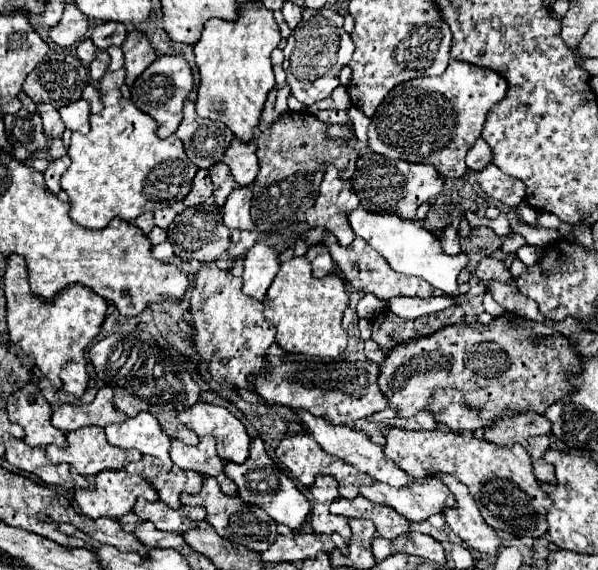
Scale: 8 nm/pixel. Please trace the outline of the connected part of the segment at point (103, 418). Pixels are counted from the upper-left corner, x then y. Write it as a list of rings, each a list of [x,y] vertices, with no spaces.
[[[103,387],[99,389],[95,401],[91,405],[59,405],[53,413],[53,425],[67,431],[77,431],[87,425],[99,425],[107,427],[113,423],[125,421],[127,415],[117,411],[113,405],[113,389]]]

